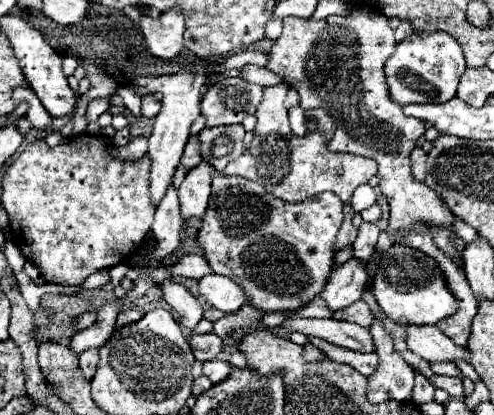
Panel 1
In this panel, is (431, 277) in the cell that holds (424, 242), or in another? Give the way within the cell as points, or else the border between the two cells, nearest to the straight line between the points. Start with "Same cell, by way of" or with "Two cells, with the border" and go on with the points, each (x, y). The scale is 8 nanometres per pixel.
Two cells, with the border (394, 243), (417, 249), (434, 259), (441, 269), (448, 289), (456, 297), (456, 312), (450, 315), (450, 317), (438, 321), (437, 325)

